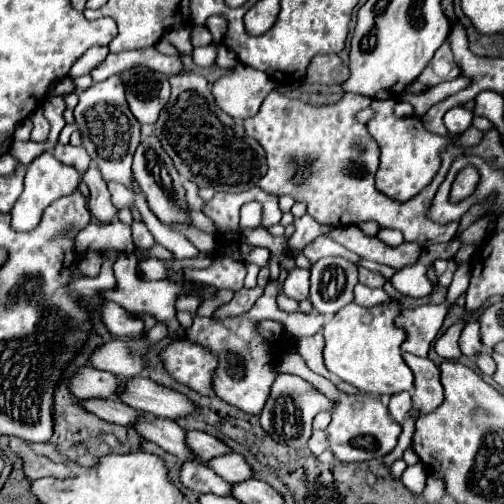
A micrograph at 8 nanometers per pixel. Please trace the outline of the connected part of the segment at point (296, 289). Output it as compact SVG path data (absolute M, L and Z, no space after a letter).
M292 269L284 281L284 287L282 291L290 297L290 299L296 299L296 301L302 301L302 299L308 299L308 277L310 277L310 271L308 269Z

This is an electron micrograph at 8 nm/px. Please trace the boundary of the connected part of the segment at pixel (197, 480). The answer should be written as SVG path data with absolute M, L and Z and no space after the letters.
M200 461L180 463L180 483L196 493L214 493L214 495L228 495L232 487L232 483L220 479L208 465Z

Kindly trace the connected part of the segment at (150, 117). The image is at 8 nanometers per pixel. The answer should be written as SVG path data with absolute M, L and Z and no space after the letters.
M144 65L120 73L126 87L126 101L140 123L156 123L158 113L170 97L168 77Z

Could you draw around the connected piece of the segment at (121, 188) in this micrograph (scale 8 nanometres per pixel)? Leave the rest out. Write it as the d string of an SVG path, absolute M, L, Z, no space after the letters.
M132 179L130 185L122 185L122 183L110 181L108 183L108 191L114 197L114 205L128 205L130 209L134 209L134 199L136 199L136 191L138 191L136 179Z

